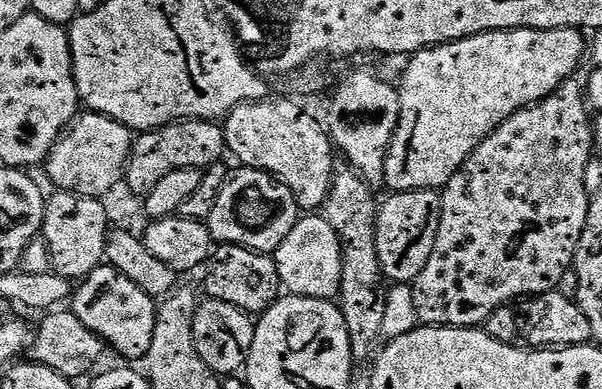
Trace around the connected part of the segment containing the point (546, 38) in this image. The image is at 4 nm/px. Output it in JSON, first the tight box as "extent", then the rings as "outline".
{"extent":[385,28,585,193],"outline":[[[511,28],[508,32],[482,32],[476,36],[470,36],[464,40],[450,40],[447,44],[436,44],[434,48],[422,48],[420,52],[414,53],[406,61],[407,69],[403,72],[403,81],[398,81],[399,89],[399,125],[391,139],[391,145],[385,158],[385,184],[392,193],[417,191],[419,189],[442,190],[447,183],[457,174],[457,170],[513,114],[517,114],[523,108],[528,108],[530,104],[535,104],[539,100],[544,100],[549,94],[553,94],[565,83],[572,79],[579,68],[579,63],[585,60],[585,36],[577,28],[562,28],[561,30],[533,30],[532,28]]]}

